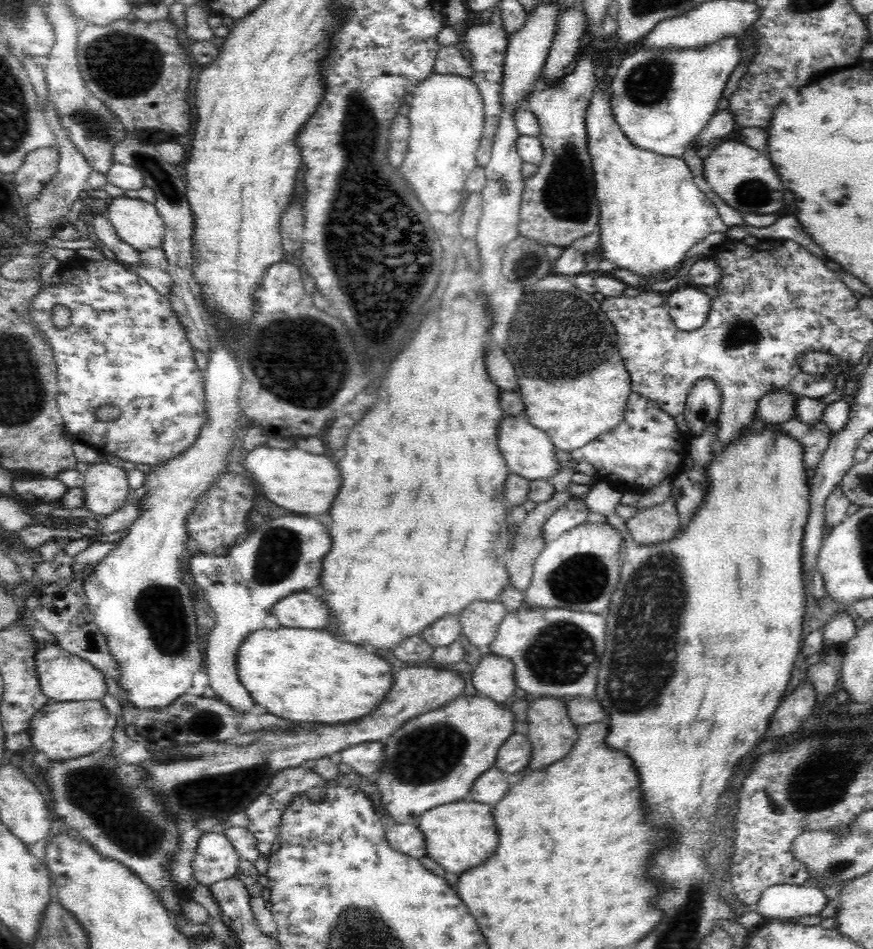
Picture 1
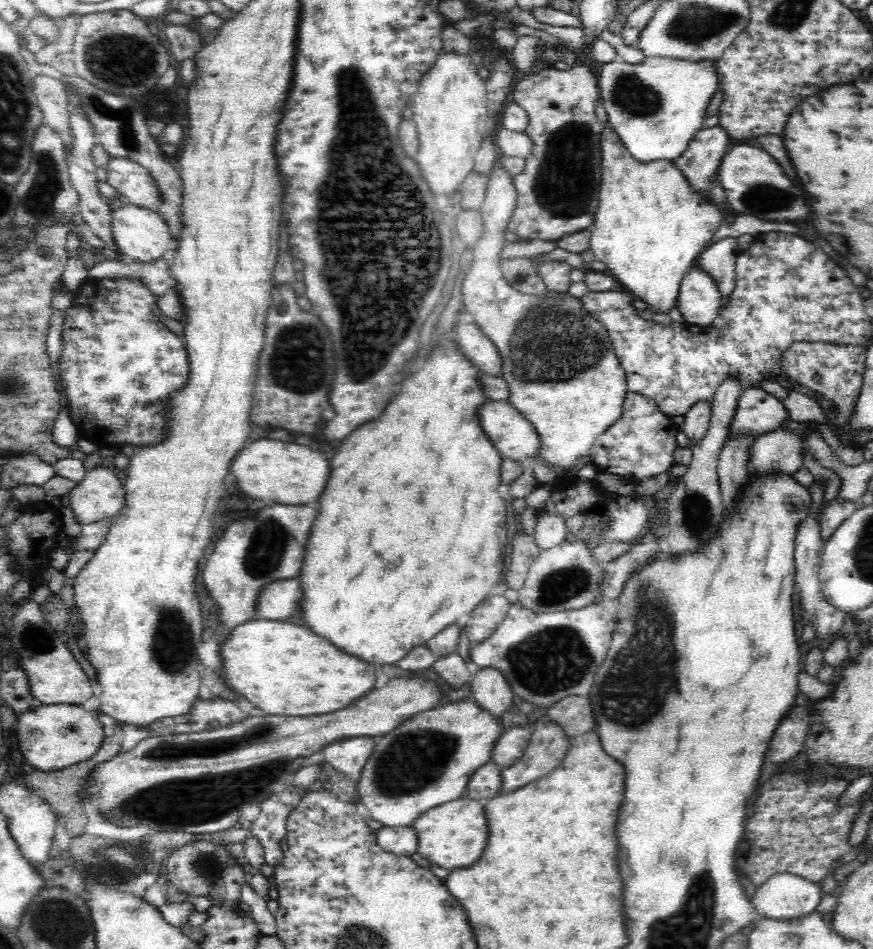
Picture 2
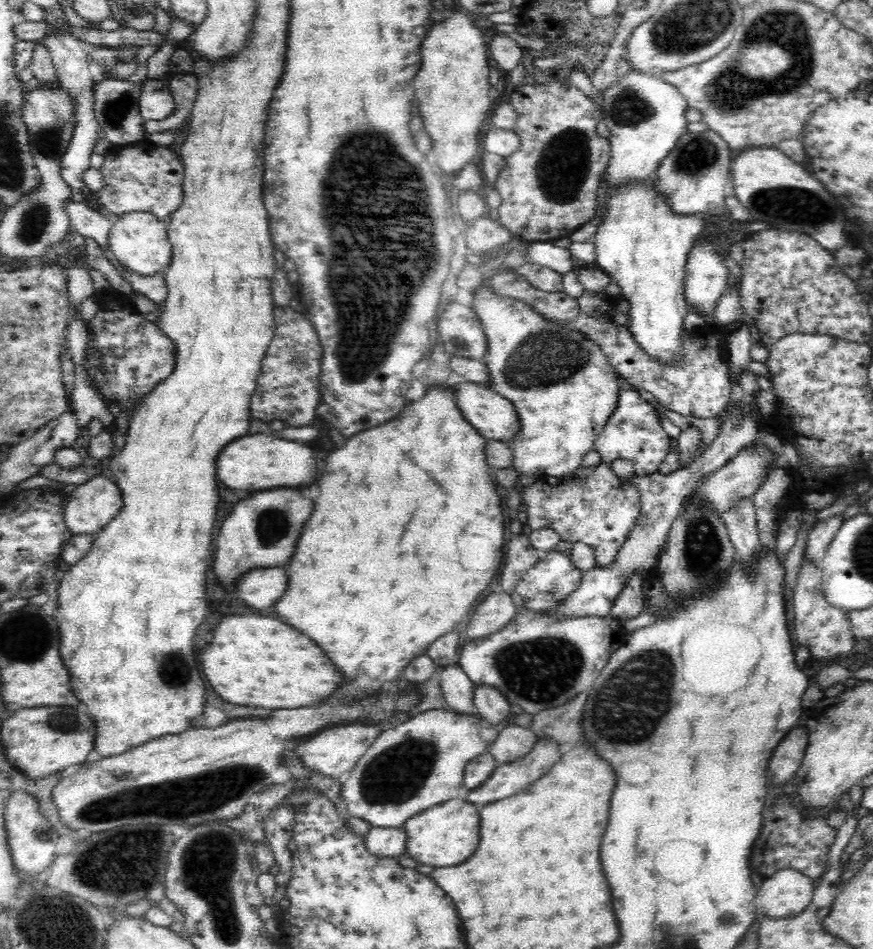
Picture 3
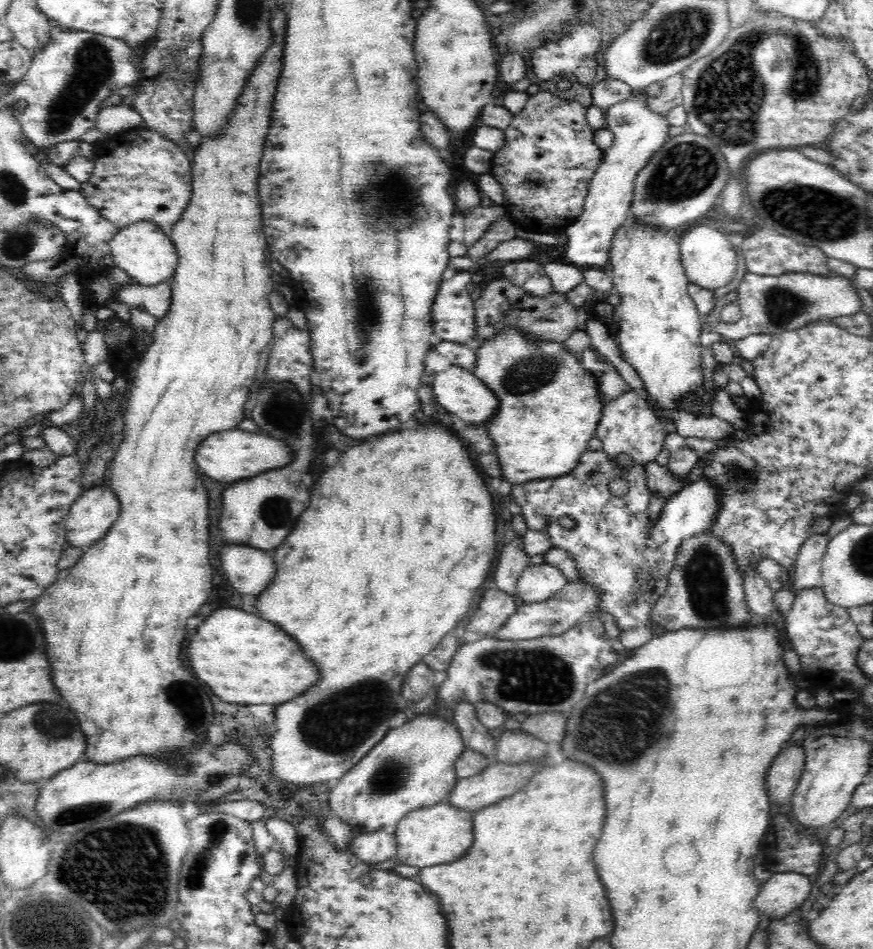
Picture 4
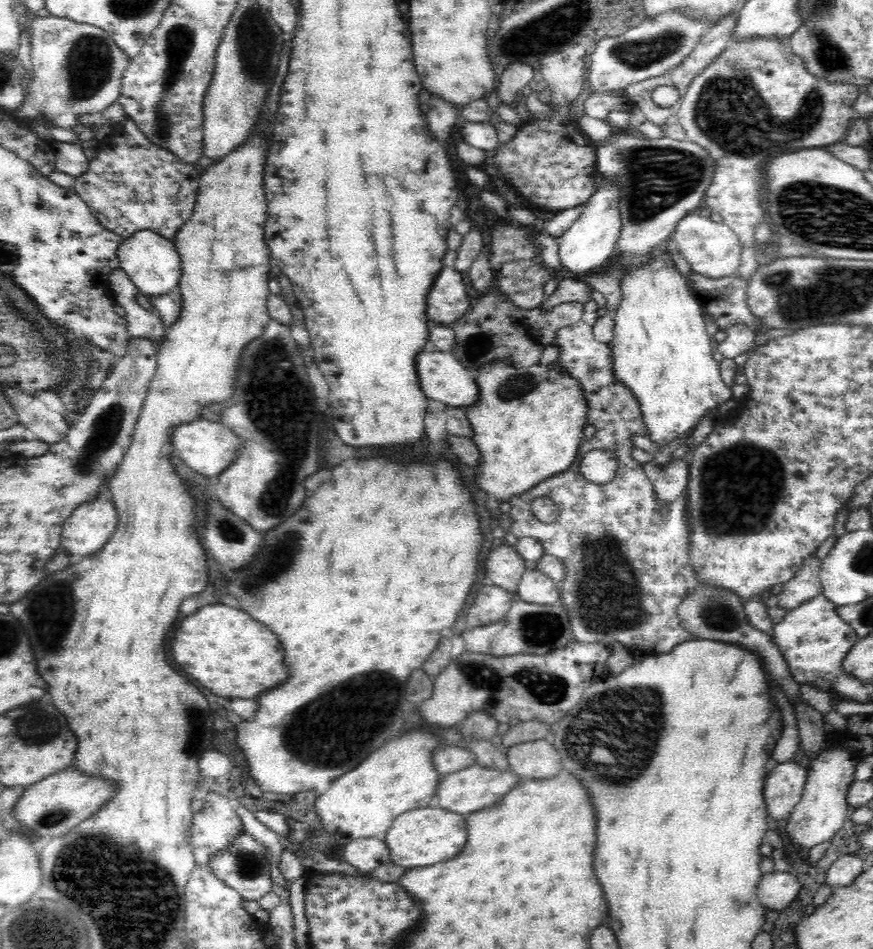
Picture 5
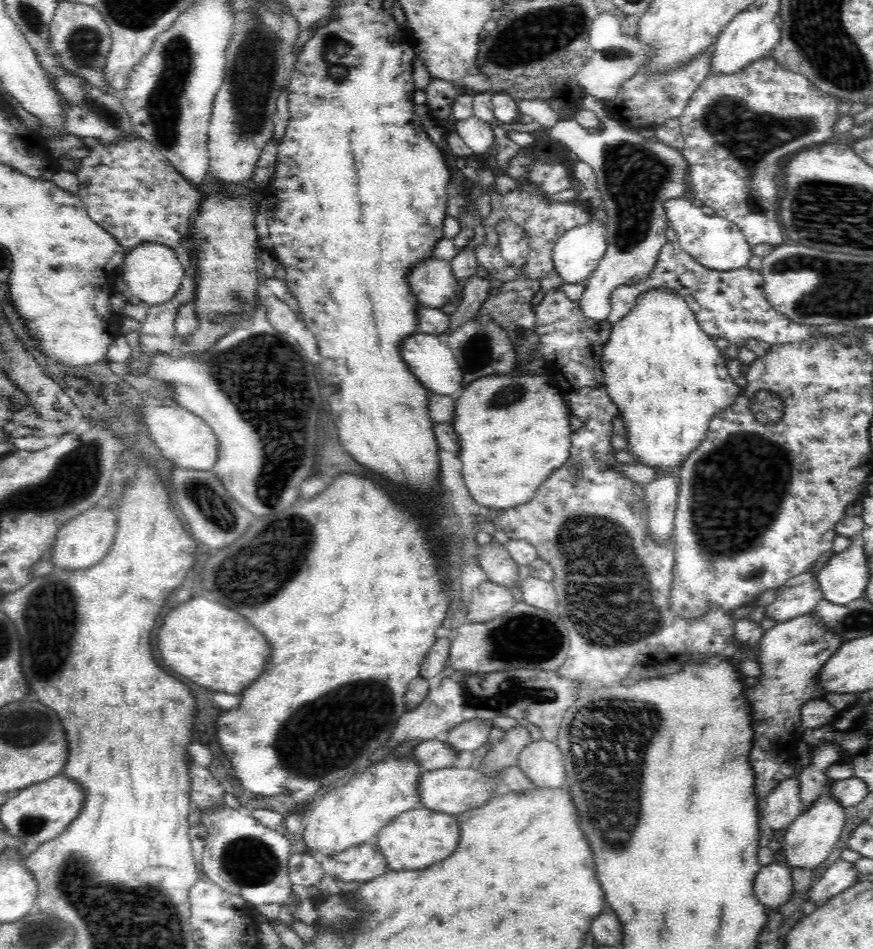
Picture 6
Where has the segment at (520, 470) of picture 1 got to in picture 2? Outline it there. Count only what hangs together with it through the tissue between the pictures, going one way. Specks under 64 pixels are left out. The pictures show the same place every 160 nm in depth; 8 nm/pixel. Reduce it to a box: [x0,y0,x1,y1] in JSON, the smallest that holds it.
[477,399,540,466]

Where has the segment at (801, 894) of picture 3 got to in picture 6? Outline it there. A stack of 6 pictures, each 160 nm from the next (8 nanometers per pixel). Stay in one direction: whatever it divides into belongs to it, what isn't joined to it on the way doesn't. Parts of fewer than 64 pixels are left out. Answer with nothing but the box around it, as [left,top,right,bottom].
[753,863,793,907]

